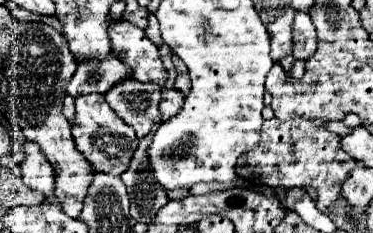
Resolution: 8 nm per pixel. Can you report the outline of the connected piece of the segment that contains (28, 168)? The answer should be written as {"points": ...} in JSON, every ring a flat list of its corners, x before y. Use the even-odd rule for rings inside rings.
{"points":[[24,141,22,145,22,177,24,183,40,193,44,193,46,197,54,195,54,169,52,165,46,161,44,153,38,149,38,145,34,145,32,141]]}

